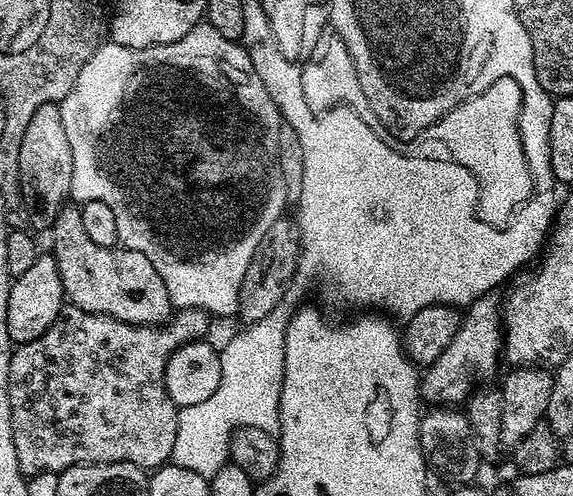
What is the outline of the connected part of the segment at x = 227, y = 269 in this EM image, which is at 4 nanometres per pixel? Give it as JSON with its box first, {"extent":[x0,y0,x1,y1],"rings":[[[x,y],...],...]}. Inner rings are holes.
{"extent":[58,20,289,318],"rings":[[[205,20],[185,32],[181,40],[164,46],[129,48],[107,40],[97,48],[97,52],[93,52],[93,56],[89,56],[89,60],[85,60],[81,76],[77,76],[73,88],[58,103],[58,107],[61,120],[65,123],[65,136],[69,136],[69,148],[73,148],[71,198],[79,204],[101,200],[101,204],[109,204],[109,208],[113,208],[120,243],[128,250],[141,252],[141,256],[147,257],[149,264],[157,268],[157,276],[165,280],[165,288],[176,307],[199,309],[211,316],[220,314],[223,318],[230,314],[231,317],[238,315],[241,280],[245,280],[249,260],[253,260],[253,252],[257,252],[257,244],[261,244],[265,232],[269,232],[277,219],[284,217],[286,210],[283,209],[289,206],[285,180],[281,180],[281,168],[277,160],[281,129],[279,109],[266,91],[261,77],[253,70],[253,60],[247,46],[225,40],[225,36],[221,36],[221,32],[217,32],[217,28]]]}

